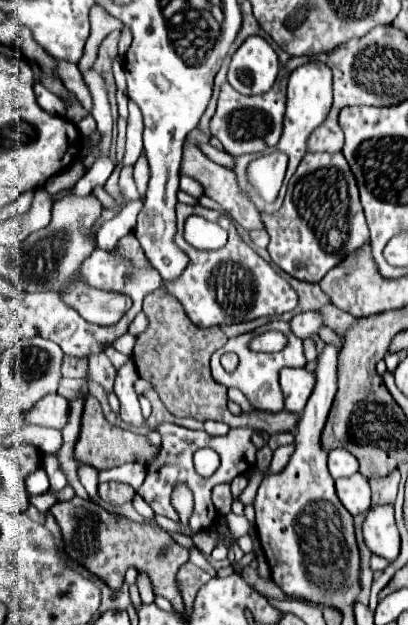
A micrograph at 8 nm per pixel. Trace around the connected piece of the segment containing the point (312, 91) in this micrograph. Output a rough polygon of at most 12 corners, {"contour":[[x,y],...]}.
{"contour":[[322,62],[288,80],[282,138],[284,186],[306,154],[306,140],[332,108],[332,71]]}

